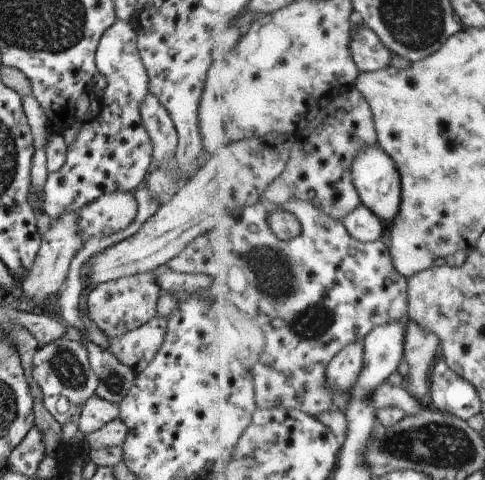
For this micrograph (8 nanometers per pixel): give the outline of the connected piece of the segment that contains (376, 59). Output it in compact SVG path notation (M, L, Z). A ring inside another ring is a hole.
M355 11L352 14L353 32L352 32L352 56L354 56L356 64L360 67L360 70L364 73L376 72L378 70L384 70L392 64L392 56L394 52L384 44L381 36L366 24L364 16L360 12Z

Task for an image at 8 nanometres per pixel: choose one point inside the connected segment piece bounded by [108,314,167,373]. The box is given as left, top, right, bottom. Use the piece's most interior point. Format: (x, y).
(136, 348)

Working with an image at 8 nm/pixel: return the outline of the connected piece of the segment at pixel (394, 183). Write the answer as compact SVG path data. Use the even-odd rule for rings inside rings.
M366 146L364 154L356 158L354 169L356 186L359 187L363 196L364 205L371 207L376 214L380 215L387 225L392 224L400 216L403 209L403 174L400 172L396 159L380 146Z

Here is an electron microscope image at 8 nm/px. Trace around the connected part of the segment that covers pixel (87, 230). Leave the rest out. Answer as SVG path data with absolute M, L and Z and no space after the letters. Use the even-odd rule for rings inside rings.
M112 192L112 194L102 194L100 198L78 208L75 211L80 229L82 242L88 242L90 238L102 238L102 236L112 236L121 230L126 230L137 217L138 206L135 195L130 192Z

